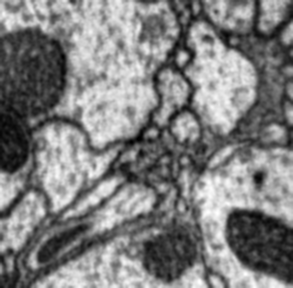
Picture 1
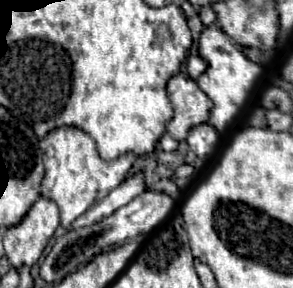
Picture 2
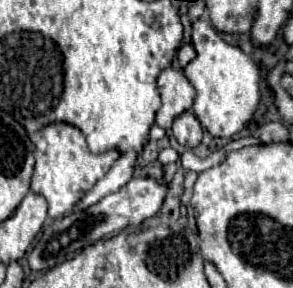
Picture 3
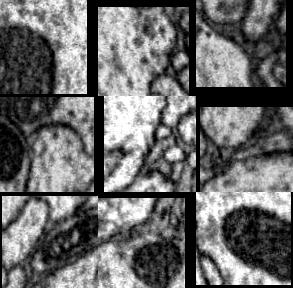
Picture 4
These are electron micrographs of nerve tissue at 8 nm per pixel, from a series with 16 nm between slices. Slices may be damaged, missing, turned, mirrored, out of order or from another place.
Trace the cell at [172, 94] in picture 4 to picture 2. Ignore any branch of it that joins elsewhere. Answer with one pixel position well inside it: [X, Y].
[193, 107]

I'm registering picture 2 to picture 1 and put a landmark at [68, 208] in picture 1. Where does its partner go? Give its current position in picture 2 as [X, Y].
[80, 217]

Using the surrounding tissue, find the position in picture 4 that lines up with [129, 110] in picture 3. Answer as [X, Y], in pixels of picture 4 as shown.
[134, 109]

